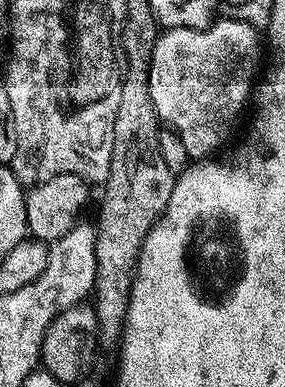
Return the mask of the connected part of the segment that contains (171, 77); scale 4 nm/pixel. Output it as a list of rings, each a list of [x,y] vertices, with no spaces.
[[[217,19],[212,24],[207,25],[205,29],[169,29],[161,32],[156,39],[156,47],[152,52],[152,62],[148,67],[148,86],[150,87],[151,99],[154,103],[156,116],[167,128],[171,129],[182,139],[186,146],[189,158],[208,159],[216,153],[232,137],[232,132],[236,129],[236,120],[240,117],[240,112],[244,109],[244,104],[249,104],[250,98],[254,93],[254,82],[257,80],[258,72],[256,68],[260,65],[260,49],[262,53],[262,33],[255,29],[250,23],[233,21],[231,19]]]

